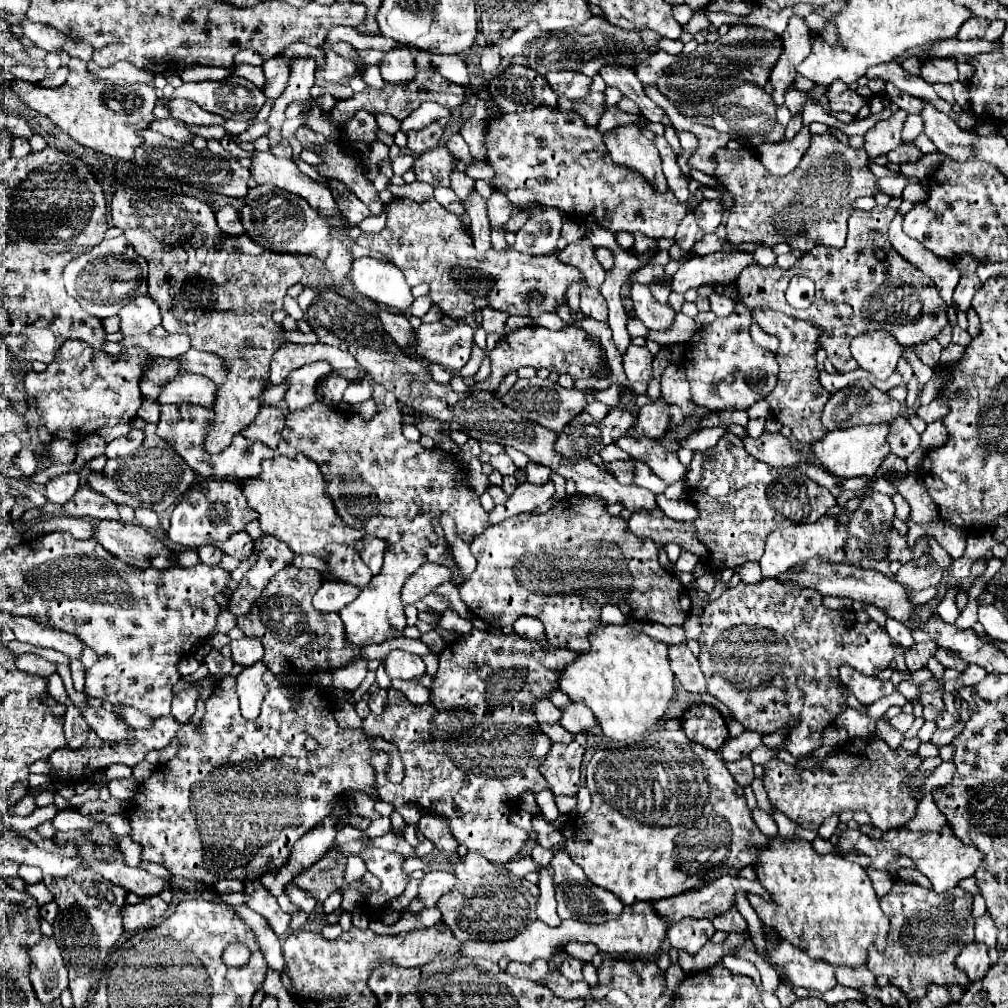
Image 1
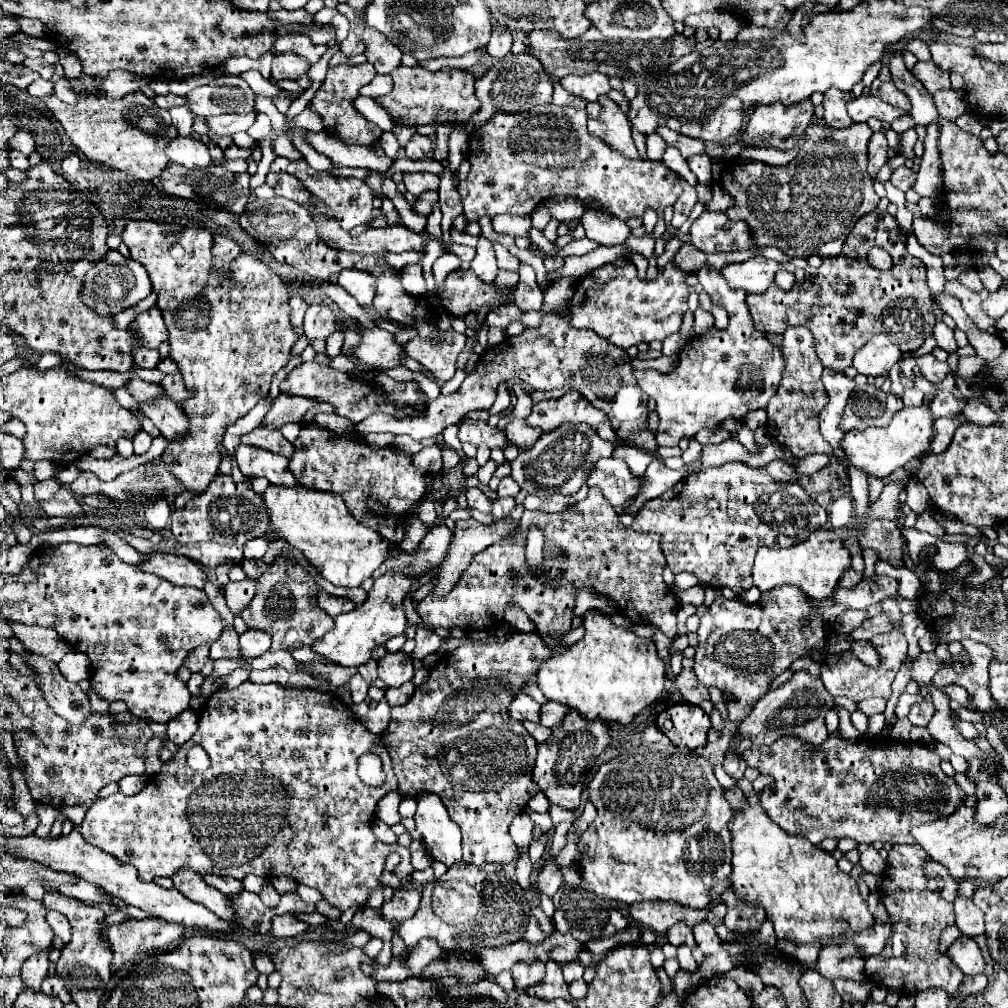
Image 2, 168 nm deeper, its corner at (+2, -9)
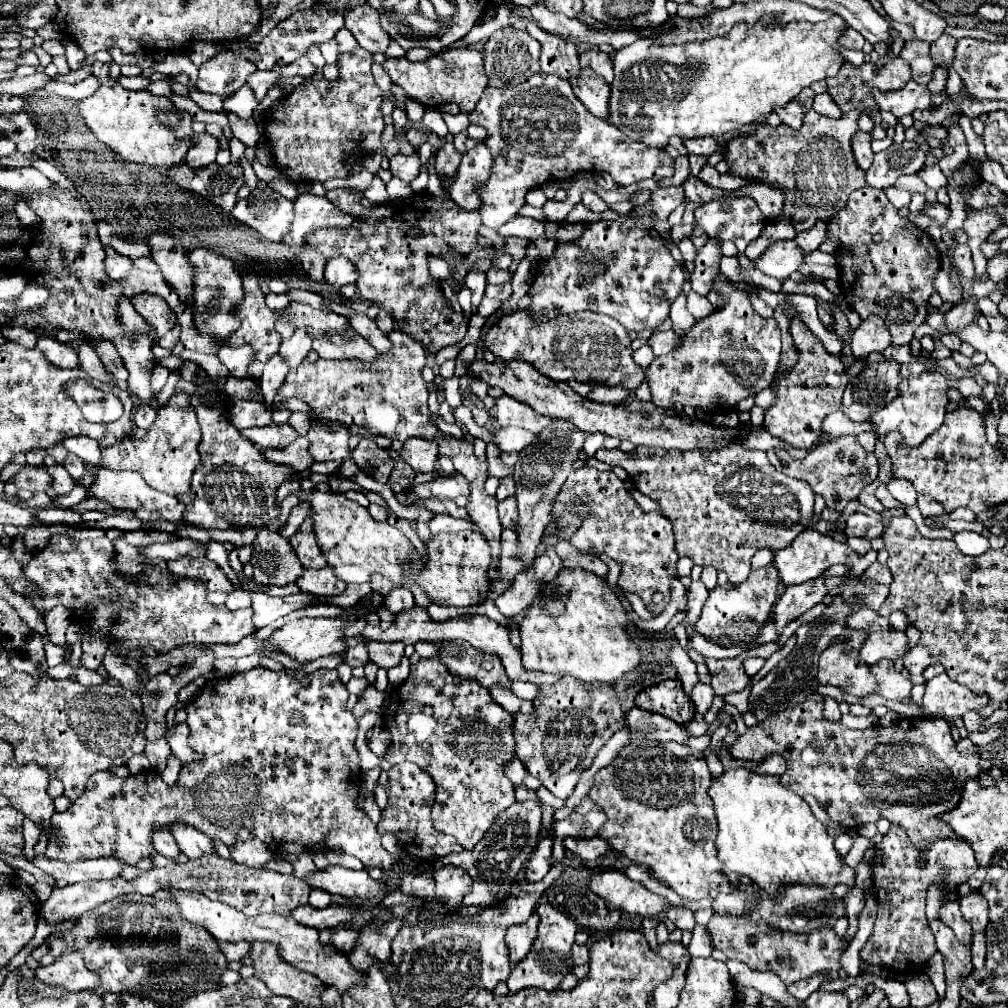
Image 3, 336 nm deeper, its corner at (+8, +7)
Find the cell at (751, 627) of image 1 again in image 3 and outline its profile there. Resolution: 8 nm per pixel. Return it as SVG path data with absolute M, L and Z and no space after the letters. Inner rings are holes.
M772 564L752 570L742 584L722 584L710 590L710 596L702 608L702 614L696 622L698 632L720 646L742 646L754 642L758 630L768 622L774 602L778 600L778 582L780 576Z

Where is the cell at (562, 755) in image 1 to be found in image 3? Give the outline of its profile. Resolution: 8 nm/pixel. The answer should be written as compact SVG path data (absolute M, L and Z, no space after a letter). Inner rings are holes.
M564 676L558 684L554 686L540 686L538 696L534 698L534 712L532 714L522 714L516 712L514 714L514 752L516 756L522 760L524 768L536 776L554 796L566 800L580 774L592 764L594 756L598 754L598 750L606 744L606 740L622 730L626 726L626 716L622 712L620 700L616 696L614 688L602 688L602 684L598 684L600 688L586 688L584 684L578 684L578 680L574 680L574 676Z

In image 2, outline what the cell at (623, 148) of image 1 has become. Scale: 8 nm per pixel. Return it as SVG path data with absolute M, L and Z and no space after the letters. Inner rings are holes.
M600 96L598 102L602 104L604 110L600 114L600 120L588 118L588 132L604 140L604 144L620 152L622 156L630 158L630 154L640 154L630 134L630 122L626 114L620 110L620 106L612 102L608 96Z

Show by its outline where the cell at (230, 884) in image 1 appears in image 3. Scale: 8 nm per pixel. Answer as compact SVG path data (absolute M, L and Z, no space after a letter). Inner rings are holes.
M174 822L170 824L170 834L174 836L178 848L188 856L188 858L200 858L204 854L214 852L210 838L206 838L202 832L198 832L196 828L190 828L190 824L182 824L182 822Z

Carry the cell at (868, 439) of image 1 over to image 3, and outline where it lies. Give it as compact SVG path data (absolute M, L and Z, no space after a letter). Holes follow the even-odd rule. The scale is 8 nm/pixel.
M924 370L920 376L904 378L902 384L900 384L898 398L888 402L884 408L878 408L872 414L870 424L878 430L880 438L884 438L884 434L890 432L890 430L902 430L904 444L918 446L918 444L922 444L922 440L926 436L930 436L932 432L936 432L942 426L946 406L950 402L948 400L948 390L950 390L948 376L940 370Z

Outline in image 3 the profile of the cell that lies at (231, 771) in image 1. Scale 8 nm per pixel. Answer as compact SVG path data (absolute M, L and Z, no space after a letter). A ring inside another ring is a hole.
M254 668L250 672L244 674L236 674L230 678L214 678L208 680L204 686L204 692L194 698L192 702L186 704L186 714L188 714L188 728L190 728L190 746L196 752L204 754L204 760L200 764L194 766L186 766L180 770L180 778L176 786L166 786L162 782L162 776L156 772L150 774L138 774L138 776L128 776L128 778L118 778L110 772L96 772L88 778L86 782L86 790L84 794L74 800L70 804L68 810L56 814L52 818L52 824L56 828L56 838L50 840L48 848L46 848L46 858L52 860L62 860L62 862L82 862L82 860L92 860L92 858L104 858L104 856L116 856L120 860L124 860L126 864L138 864L138 860L142 856L152 856L154 854L154 846L152 846L152 832L154 826L164 826L168 828L170 822L186 822L192 824L194 828L198 828L200 832L204 832L210 838L220 838L226 846L232 846L236 840L250 840L250 838L260 838L262 842L266 842L266 846L282 856L282 854L300 854L300 852L320 852L320 850L344 850L352 856L356 856L366 868L380 868L380 870L390 870L394 864L398 864L398 860L402 860L406 856L406 852L400 852L398 858L392 858L380 844L380 834L376 830L376 824L358 808L358 796L360 796L360 760L358 760L358 752L354 748L354 740L358 734L358 720L352 716L352 712L346 712L346 700L348 700L348 692L346 686L340 682L338 672L336 670L328 670L328 668L320 668L316 672L312 672L312 676L308 676L310 684L302 686L300 682L296 682L294 678L290 678L286 672L272 672L266 668ZM292 712L300 712L304 716L304 724L292 726L290 724L290 716Z

